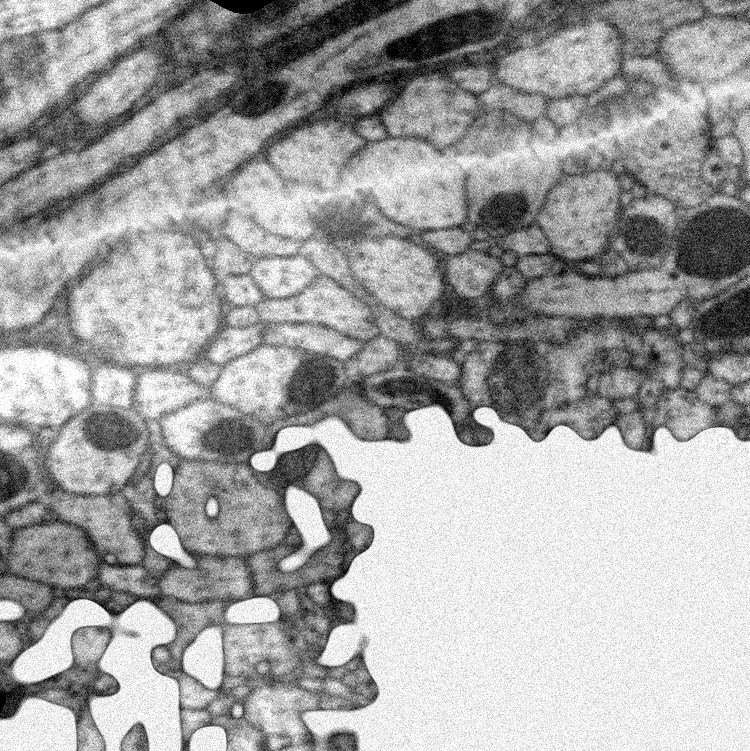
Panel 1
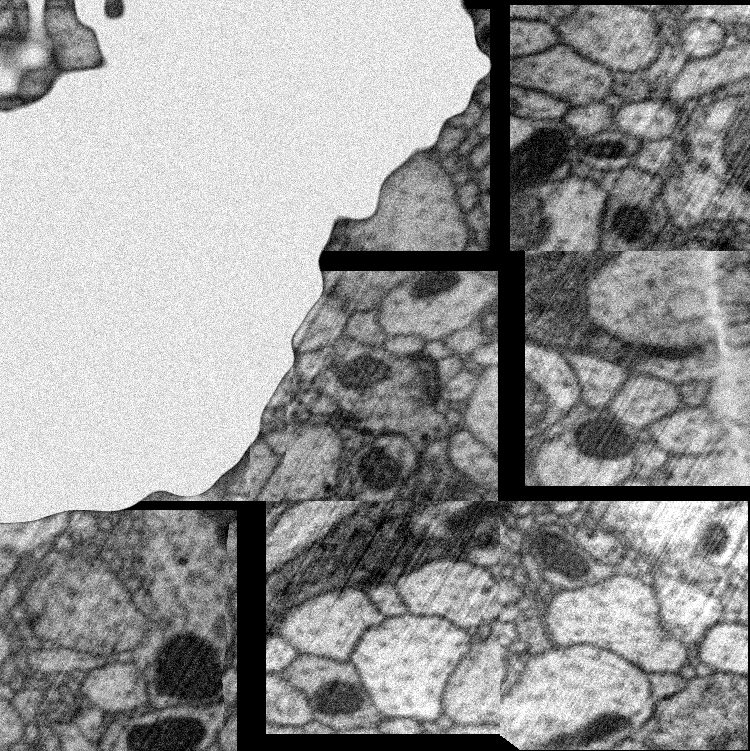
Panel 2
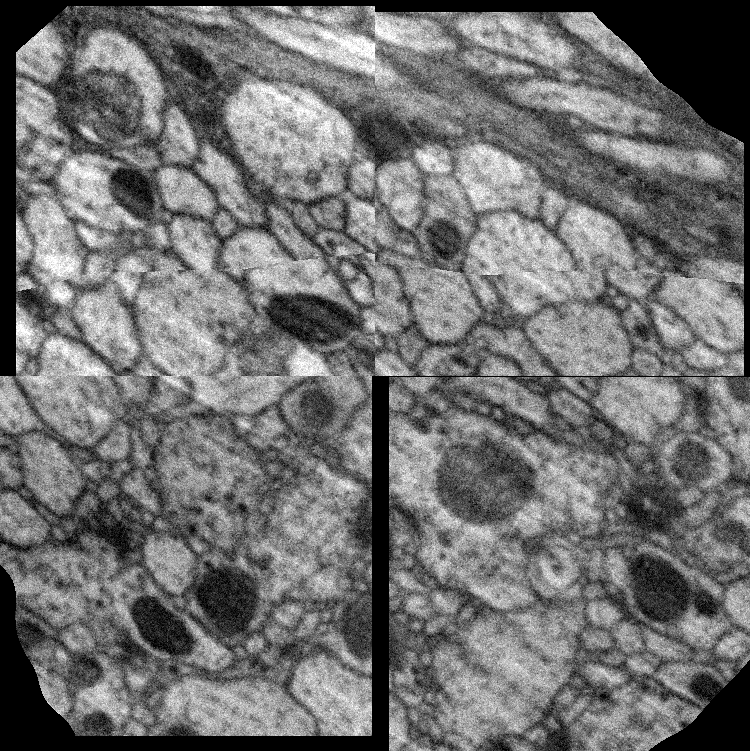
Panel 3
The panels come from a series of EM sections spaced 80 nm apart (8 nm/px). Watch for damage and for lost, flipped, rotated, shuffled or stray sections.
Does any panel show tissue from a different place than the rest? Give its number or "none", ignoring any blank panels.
none

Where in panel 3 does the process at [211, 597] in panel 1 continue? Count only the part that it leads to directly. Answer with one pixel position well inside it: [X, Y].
[104, 320]

